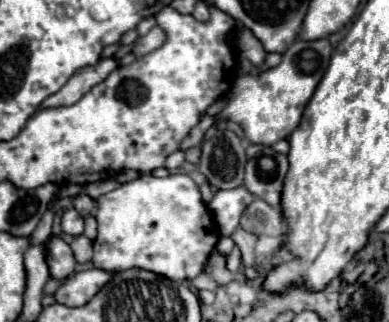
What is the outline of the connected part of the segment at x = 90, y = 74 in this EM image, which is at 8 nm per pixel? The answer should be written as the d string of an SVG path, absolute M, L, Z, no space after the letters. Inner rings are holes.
M104 58L94 66L86 66L80 68L56 94L48 96L38 110L42 108L60 108L60 106L70 106L74 102L78 102L92 86L96 86L98 82L102 82L114 68L118 66L116 60L112 58Z

